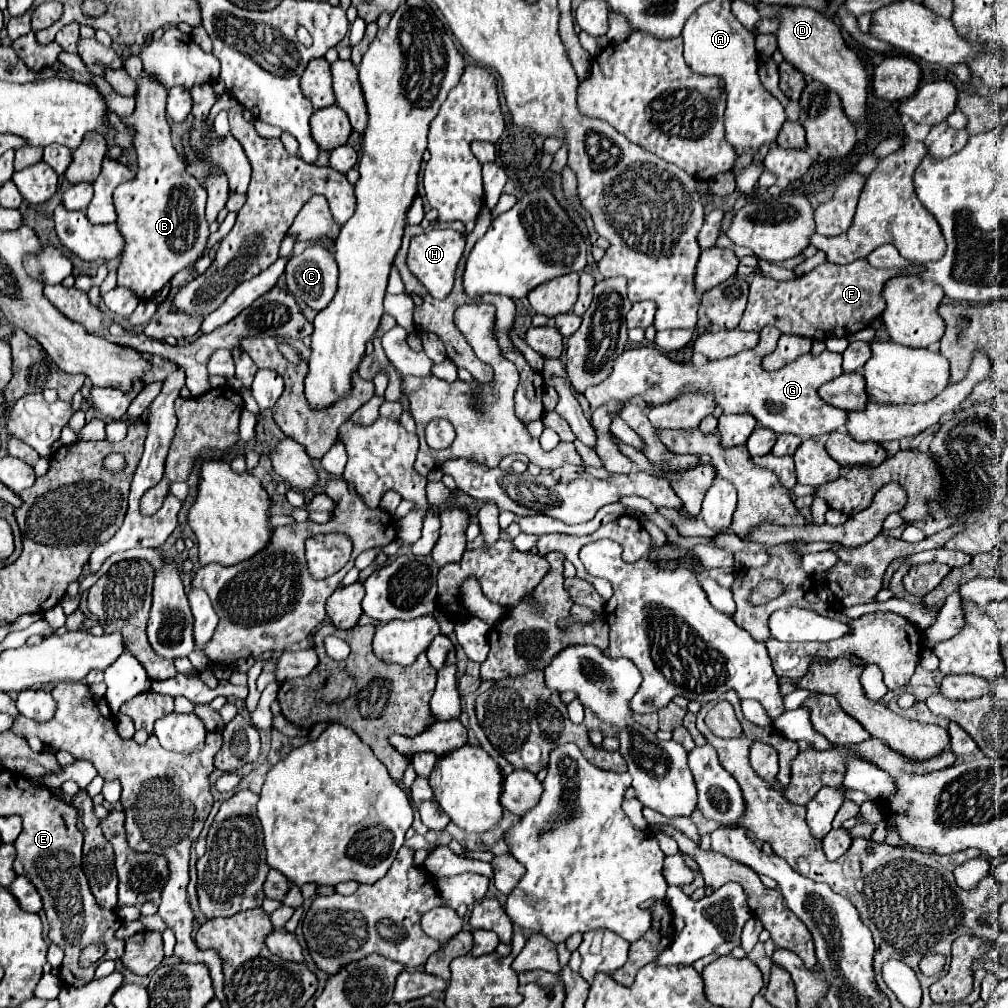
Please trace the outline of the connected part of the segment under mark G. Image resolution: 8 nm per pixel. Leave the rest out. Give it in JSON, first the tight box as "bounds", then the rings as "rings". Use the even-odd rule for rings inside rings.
{"bounds":[585,326,847,440],"rings":[[[766,326],[759,334],[759,348],[735,354],[731,358],[707,362],[703,366],[673,362],[655,346],[625,350],[615,360],[609,378],[603,384],[587,388],[585,398],[593,410],[599,408],[601,404],[613,406],[619,400],[629,402],[635,396],[641,396],[649,406],[659,406],[663,402],[669,402],[671,398],[677,398],[687,390],[711,390],[725,414],[751,412],[761,426],[777,434],[789,432],[807,440],[841,428],[843,422],[847,420],[847,412],[831,404],[823,404],[823,400],[817,394],[817,388],[821,384],[829,382],[831,378],[837,378],[843,372],[841,354],[827,354],[827,350],[819,356],[803,354],[775,372],[765,372],[761,368],[761,360],[763,356],[775,350],[781,332],[775,326]]]}

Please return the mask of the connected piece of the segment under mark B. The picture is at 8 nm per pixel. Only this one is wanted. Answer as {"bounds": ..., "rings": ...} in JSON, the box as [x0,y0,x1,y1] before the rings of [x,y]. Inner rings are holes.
{"bounds":[113,70,209,300],"rings":[[[147,70],[141,72],[135,92],[135,112],[121,122],[133,128],[131,144],[137,154],[137,176],[113,192],[117,228],[125,240],[117,286],[135,292],[139,300],[151,300],[181,268],[193,264],[205,250],[209,228],[205,220],[207,190],[185,172],[185,162],[171,144],[165,118],[167,88]]]}

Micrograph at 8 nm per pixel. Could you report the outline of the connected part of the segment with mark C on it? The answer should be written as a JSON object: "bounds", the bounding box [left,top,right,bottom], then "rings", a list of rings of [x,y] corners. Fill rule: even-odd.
{"bounds":[285,246,337,312],"rings":[[[309,246],[285,266],[287,292],[301,298],[315,312],[323,310],[337,292],[337,266],[329,250]]]}

